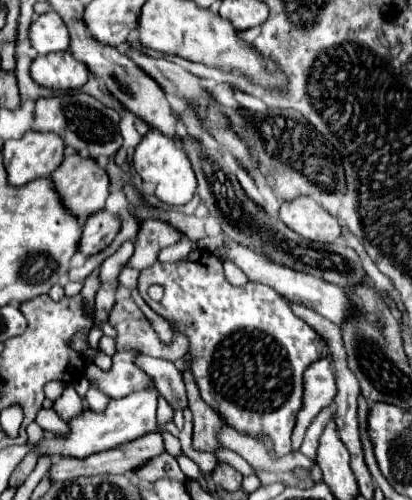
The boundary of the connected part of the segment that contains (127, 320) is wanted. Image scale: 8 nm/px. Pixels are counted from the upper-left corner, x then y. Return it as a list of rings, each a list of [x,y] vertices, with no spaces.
[[[125,288],[117,290],[115,306],[109,316],[109,324],[117,330],[117,350],[131,350],[137,348],[147,356],[162,358],[175,362],[185,356],[187,352],[187,338],[183,334],[173,334],[171,346],[159,342],[151,322],[143,316],[137,308],[133,298],[127,294]]]

